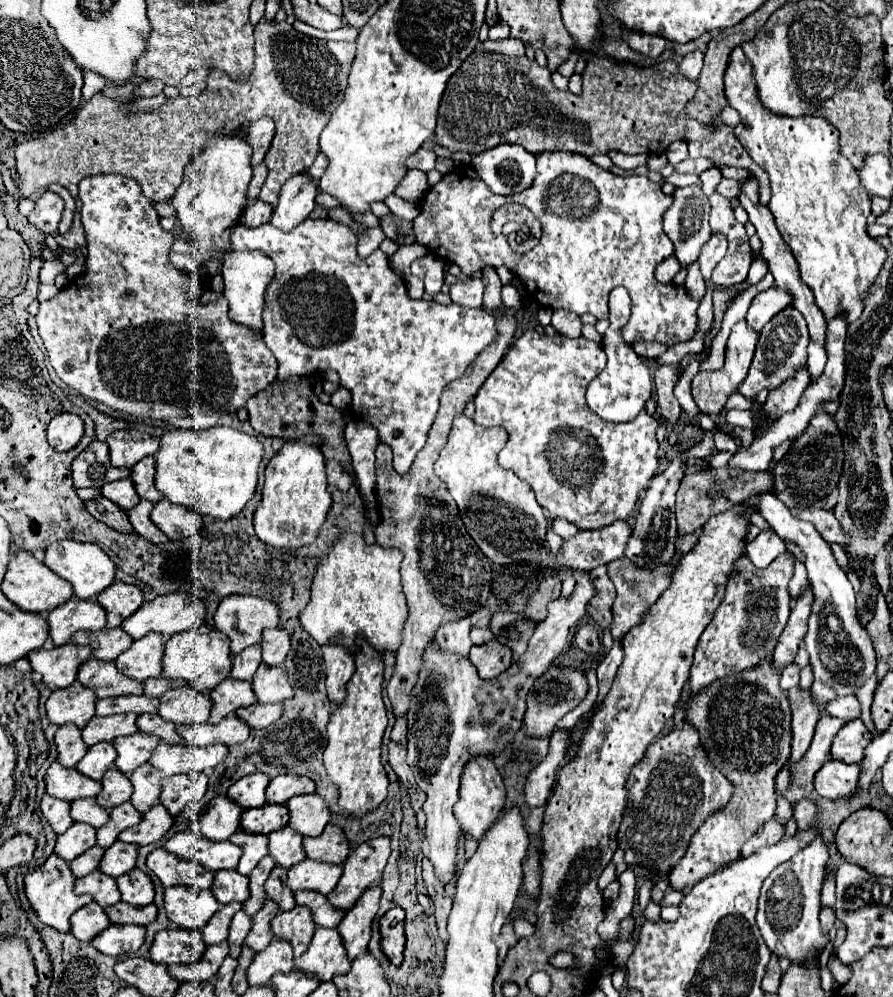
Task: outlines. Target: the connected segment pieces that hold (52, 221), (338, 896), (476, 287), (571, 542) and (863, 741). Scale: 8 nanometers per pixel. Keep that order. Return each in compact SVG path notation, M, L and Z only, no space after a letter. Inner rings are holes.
M46 192L36 200L36 208L30 212L28 220L44 234L54 234L58 230L62 210L64 210L64 200L54 192Z
M378 836L356 850L352 850L344 862L344 874L336 888L328 894L328 900L336 908L350 910L362 892L382 878L382 870L390 856L390 838Z
M464 278L450 284L452 302L466 308L480 308L484 296L484 284L480 278Z
M618 520L606 528L580 530L576 536L564 540L558 556L554 556L554 570L594 570L624 556L630 538L626 522Z
M852 720L840 728L840 732L834 736L830 746L830 756L834 760L854 764L862 760L862 752L866 744L872 740L870 730L862 724L862 720Z

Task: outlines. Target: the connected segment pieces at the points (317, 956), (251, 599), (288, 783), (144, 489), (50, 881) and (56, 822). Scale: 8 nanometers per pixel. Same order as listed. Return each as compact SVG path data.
M316 928L316 934L308 946L308 950L294 960L296 972L304 972L310 976L318 976L320 980L332 980L332 976L346 974L350 970L350 958L342 948L342 938L338 930Z
M232 594L220 602L214 622L232 640L230 652L238 654L252 644L260 644L264 628L278 626L278 604L258 596Z
M282 774L270 782L270 786L266 790L266 800L270 804L284 804L292 796L312 794L312 792L316 792L314 780L310 780L306 776L296 776L296 774Z
M146 456L142 458L138 464L134 464L132 468L132 482L134 482L134 488L138 492L138 496L142 500L148 500L148 502L160 502L164 498L162 492L156 490L154 486L154 472L156 472L156 464L154 464L154 458L152 456Z
M52 854L40 868L28 872L24 876L24 884L26 884L26 896L32 904L32 908L36 910L36 914L40 916L40 920L60 932L70 932L70 916L86 906L88 902L92 902L90 894L78 896L74 894L74 874L70 870L70 862L62 860L58 854Z
M44 794L40 808L42 808L44 818L50 822L50 826L54 828L56 834L66 832L74 824L74 820L70 818L70 802L66 802L66 800L58 800L54 796Z

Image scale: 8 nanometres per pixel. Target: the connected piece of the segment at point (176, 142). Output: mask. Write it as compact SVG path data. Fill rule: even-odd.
M262 18L254 26L254 40L256 40L254 70L250 72L250 76L244 82L234 82L234 80L230 80L230 76L226 76L226 72L218 72L216 68L212 68L208 78L206 78L206 90L202 94L198 94L194 98L184 98L184 96L168 98L168 102L156 110L136 112L130 116L128 116L128 104L134 100L108 98L102 92L98 92L80 108L80 112L76 114L76 118L72 122L60 125L56 130L42 136L26 136L16 146L16 150L14 150L16 172L20 174L20 180L22 180L20 194L24 198L30 198L38 188L42 188L50 182L62 184L74 196L76 212L72 228L68 230L68 234L56 236L58 246L70 248L70 250L86 246L86 234L84 234L80 218L82 202L78 197L78 182L82 178L92 176L92 174L100 174L100 172L114 172L114 174L130 176L132 180L136 180L140 184L142 194L148 200L152 200L154 204L164 202L164 200L172 198L172 194L180 186L186 164L192 160L196 150L206 144L206 138L222 134L222 132L224 134L234 132L234 128L242 126L242 122L258 120L260 116L270 116L276 122L276 136L274 136L274 144L270 146L270 150L264 158L264 162L268 164L268 178L266 178L258 198L272 204L272 206L278 204L278 192L280 192L282 184L288 178L292 178L294 174L304 172L316 158L320 132L328 124L332 112L340 106L340 102L344 98L346 78L348 78L348 72L350 72L350 66L352 66L352 60L356 54L356 44L354 42L330 42L330 40L310 38L310 36L298 32L286 20L274 22L274 20L266 20L266 18Z

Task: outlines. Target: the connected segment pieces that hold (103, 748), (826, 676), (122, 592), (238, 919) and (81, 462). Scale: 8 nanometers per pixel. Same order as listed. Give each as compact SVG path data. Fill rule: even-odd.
M102 742L96 746L90 746L86 756L76 764L76 770L82 772L88 778L102 780L104 772L114 764L116 760L116 748L112 742Z
M770 492L758 496L760 496L760 514L772 524L776 534L782 540L796 542L806 554L806 570L814 594L814 604L808 620L806 648L810 654L810 664L814 668L812 694L814 700L818 700L820 714L824 716L828 714L826 702L834 700L836 696L856 694L856 690L866 682L866 678L876 672L876 654L866 628L862 628L858 622L854 588L846 572L838 566L830 544L818 534L818 530L810 522L802 522L794 518L790 510Z
M116 580L98 596L98 604L108 612L106 628L120 626L128 616L132 616L142 606L142 590L134 584L124 584Z
M238 912L234 918L232 918L232 924L230 924L230 936L228 936L228 944L230 944L230 956L232 958L238 958L240 954L240 948L244 944L244 938L248 936L252 928L252 918L246 916L246 912Z
M94 440L74 462L72 462L72 480L74 488L102 488L108 482L128 478L128 468L114 468L108 458L106 442Z

